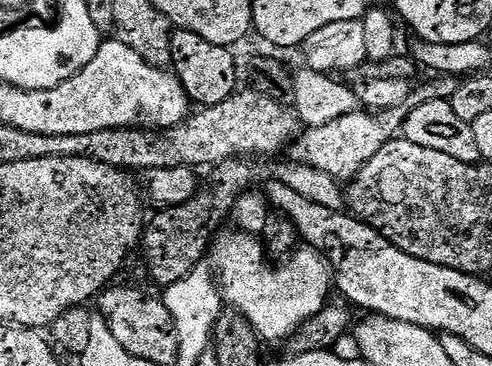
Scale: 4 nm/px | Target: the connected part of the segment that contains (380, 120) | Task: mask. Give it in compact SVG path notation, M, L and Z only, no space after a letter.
M436 75L429 83L413 86L412 92L406 97L406 101L394 105L394 109L377 111L375 113L367 109L357 109L346 113L346 117L338 117L338 121L330 121L327 125L309 127L291 144L291 162L302 163L306 167L322 169L322 173L330 173L338 181L350 181L386 145L391 139L397 138L404 130L404 122L418 109L418 105L426 105L426 101L451 101L454 97L454 89L458 89L460 79L447 75Z

